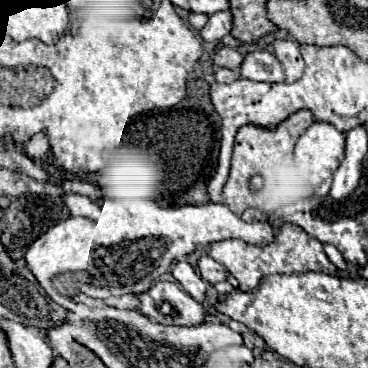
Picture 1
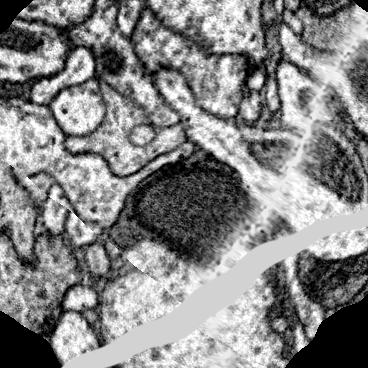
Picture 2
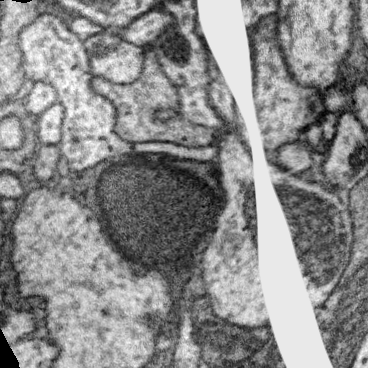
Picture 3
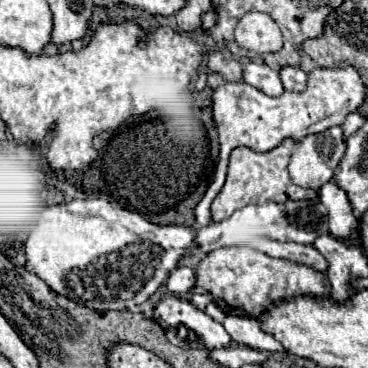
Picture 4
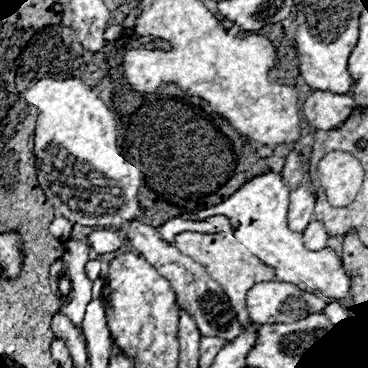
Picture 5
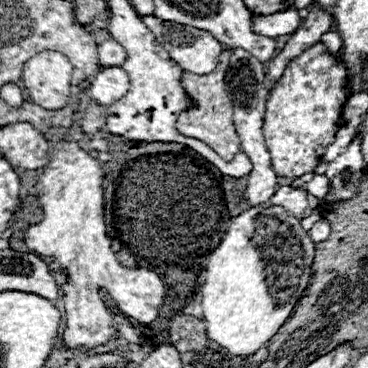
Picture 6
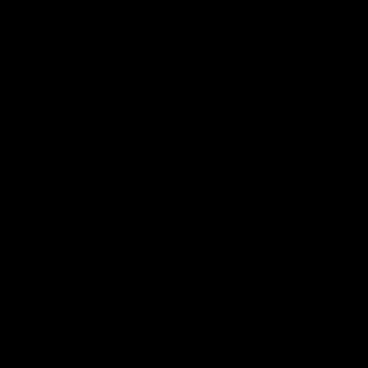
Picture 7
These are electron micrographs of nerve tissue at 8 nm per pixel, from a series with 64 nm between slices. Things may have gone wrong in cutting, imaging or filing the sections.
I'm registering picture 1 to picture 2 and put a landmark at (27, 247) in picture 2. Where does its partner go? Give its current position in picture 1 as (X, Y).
(290, 20)

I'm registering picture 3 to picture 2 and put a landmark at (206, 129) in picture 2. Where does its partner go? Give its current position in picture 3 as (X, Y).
(226, 148)

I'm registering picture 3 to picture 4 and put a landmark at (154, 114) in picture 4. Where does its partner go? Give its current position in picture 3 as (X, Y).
(101, 222)

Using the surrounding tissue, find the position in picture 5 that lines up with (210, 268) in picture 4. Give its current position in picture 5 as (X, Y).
(133, 261)

